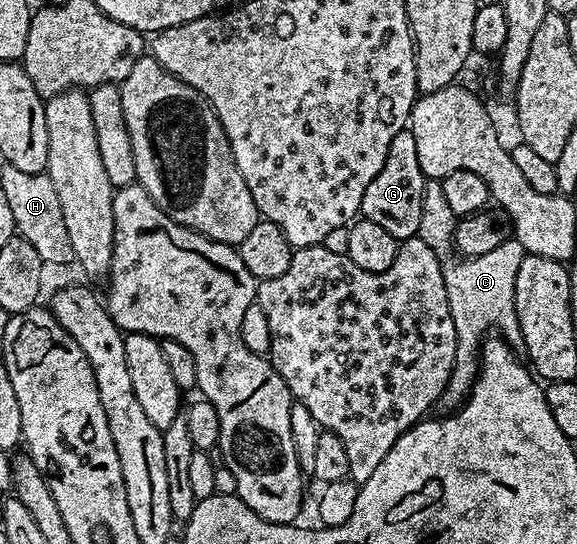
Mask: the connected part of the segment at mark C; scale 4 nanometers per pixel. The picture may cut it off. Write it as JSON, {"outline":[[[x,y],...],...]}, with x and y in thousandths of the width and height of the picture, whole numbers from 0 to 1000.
{"outline":[[[740,335],[735,355],[735,384],[728,384],[728,421],[723,438],[735,443],[735,450],[752,460],[756,472],[766,483],[769,524],[776,531],[776,561],[783,568],[783,597],[790,597],[790,664],[773,704],[769,722],[756,743],[766,759],[785,759],[808,737],[815,717],[821,713],[821,699],[828,695],[832,680],[832,647],[846,612],[858,601],[861,614],[875,623],[886,638],[905,638],[905,614],[891,566],[894,546],[894,502],[901,502],[901,480],[908,480],[912,460],[901,443],[880,436],[853,465],[818,469],[799,480],[790,467],[787,450],[787,421],[790,399],[769,362],[764,335]]]}

